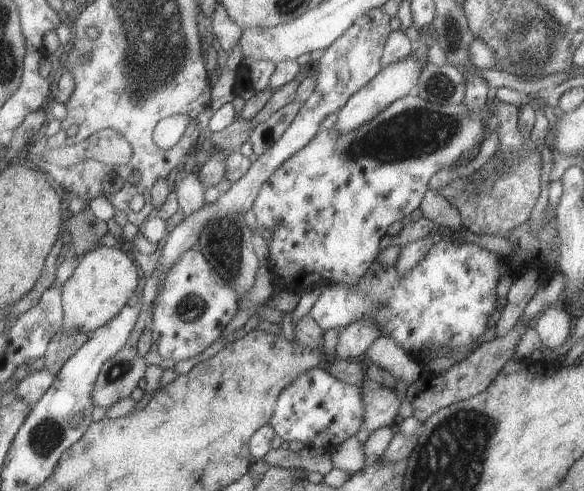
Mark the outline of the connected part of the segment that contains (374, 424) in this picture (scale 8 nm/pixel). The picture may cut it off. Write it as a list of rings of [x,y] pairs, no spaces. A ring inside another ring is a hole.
[[[368,379],[361,384],[363,424],[370,434],[380,426],[392,425],[398,412],[399,398],[391,388]]]

